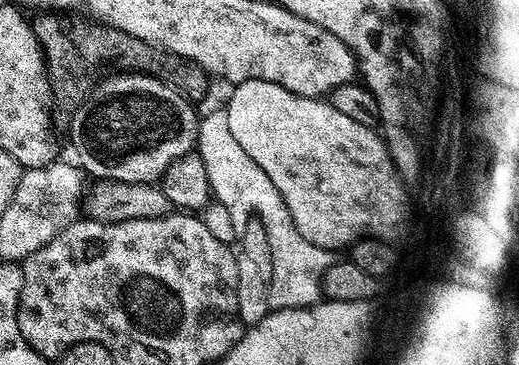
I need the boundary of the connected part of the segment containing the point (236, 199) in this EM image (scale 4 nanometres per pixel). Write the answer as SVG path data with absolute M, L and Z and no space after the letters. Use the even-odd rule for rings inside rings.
M225 114L206 115L203 119L201 116L197 120L196 153L204 161L206 176L210 182L210 190L217 202L222 203L223 206L229 209L251 207L258 214L258 219L262 222L262 231L266 234L266 247L270 250L268 263L308 263L306 271L296 271L294 273L292 291L288 289L288 307L307 307L311 303L319 302L319 279L322 276L322 272L326 271L336 261L335 252L324 247L312 245L312 241L300 237L298 230L291 226L290 217L278 190L272 185L272 181L268 181L268 173L264 173L264 169L260 169L260 165L256 165L256 161L252 161L252 157L248 157L248 153L244 153L244 149L240 149L240 144L237 143L236 137L232 137L232 133L228 129Z

